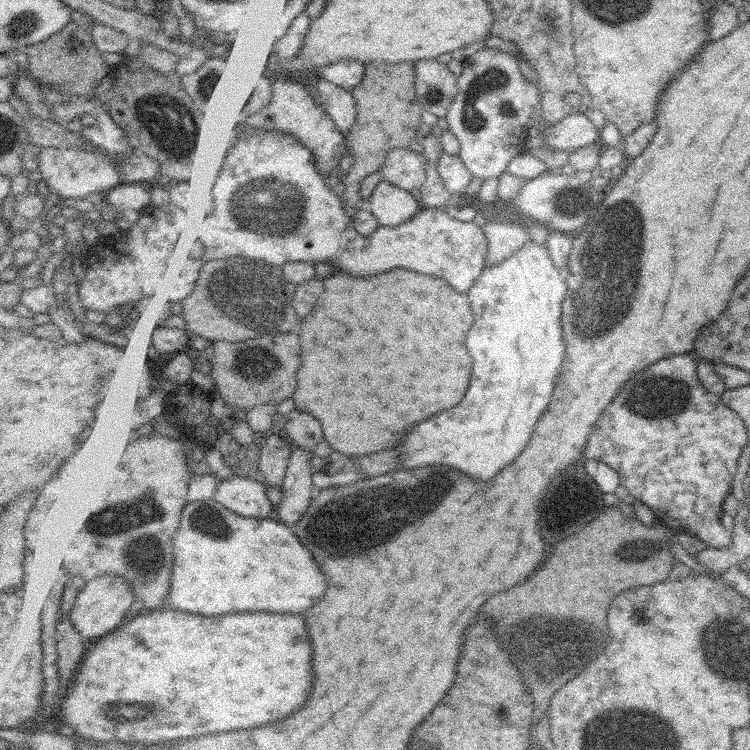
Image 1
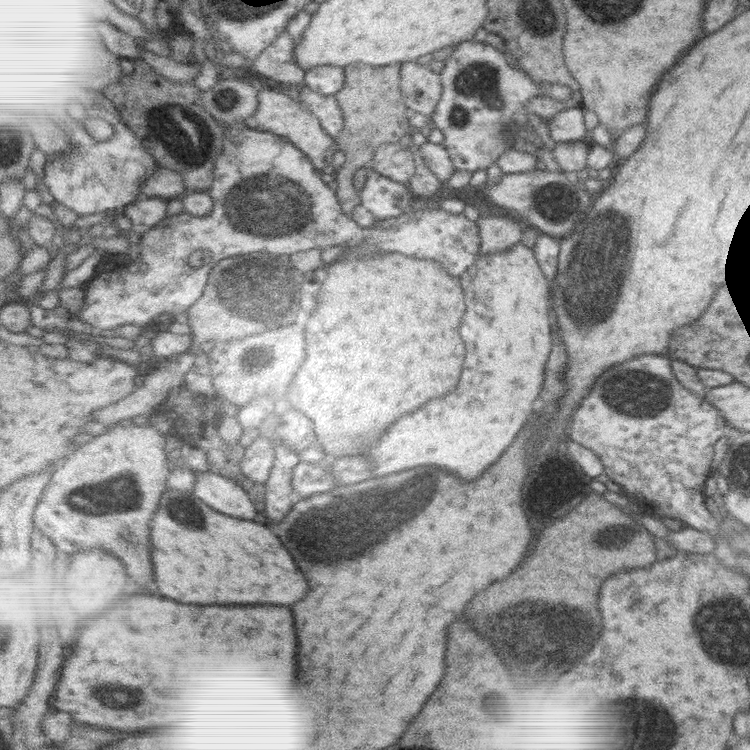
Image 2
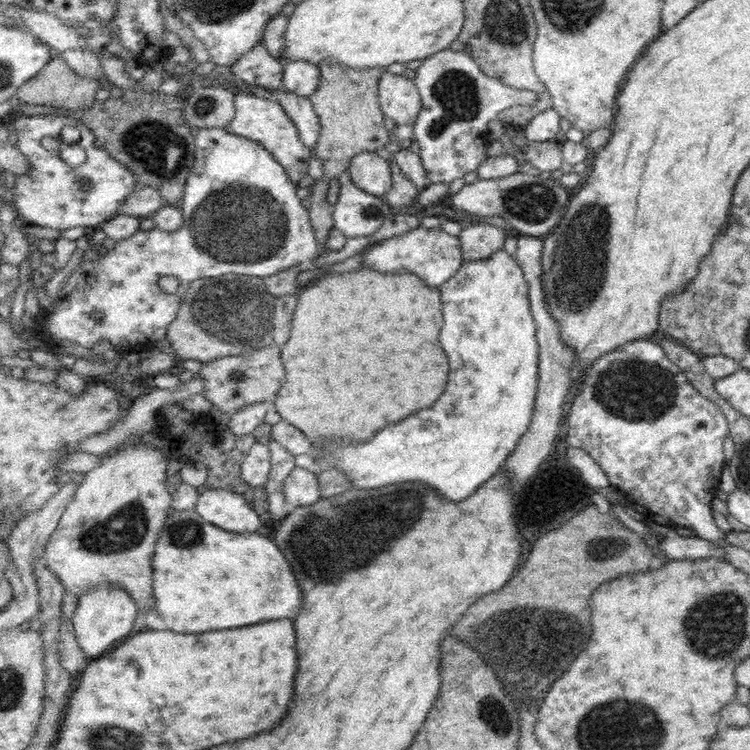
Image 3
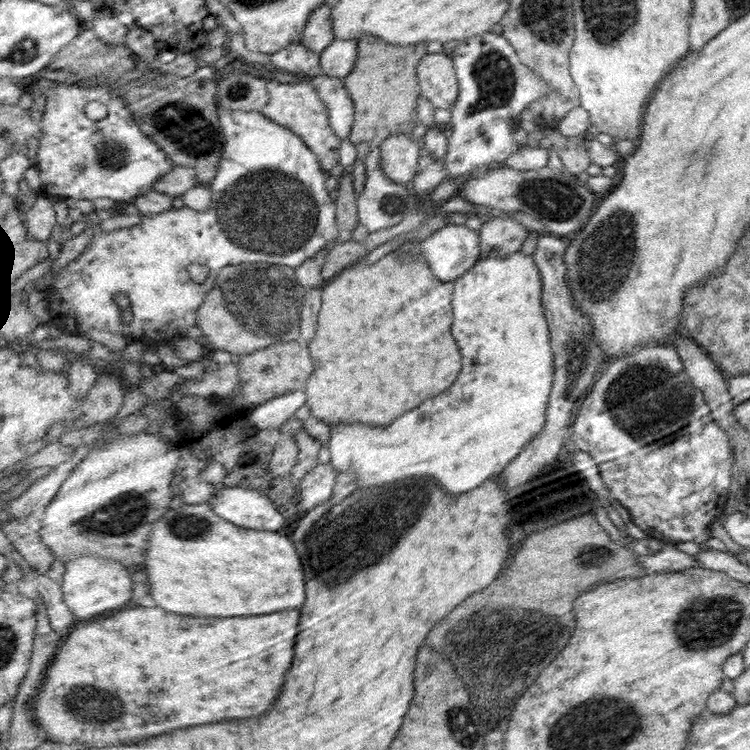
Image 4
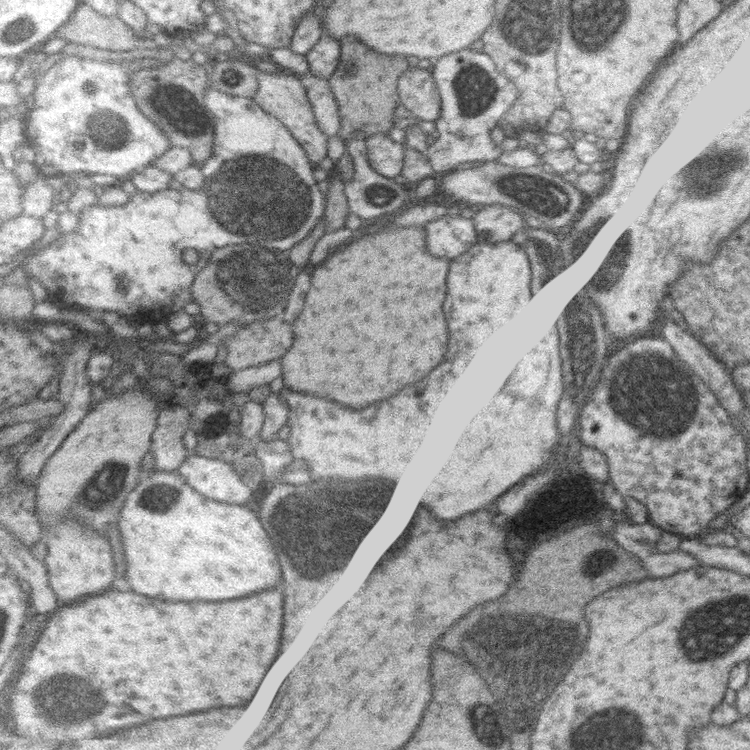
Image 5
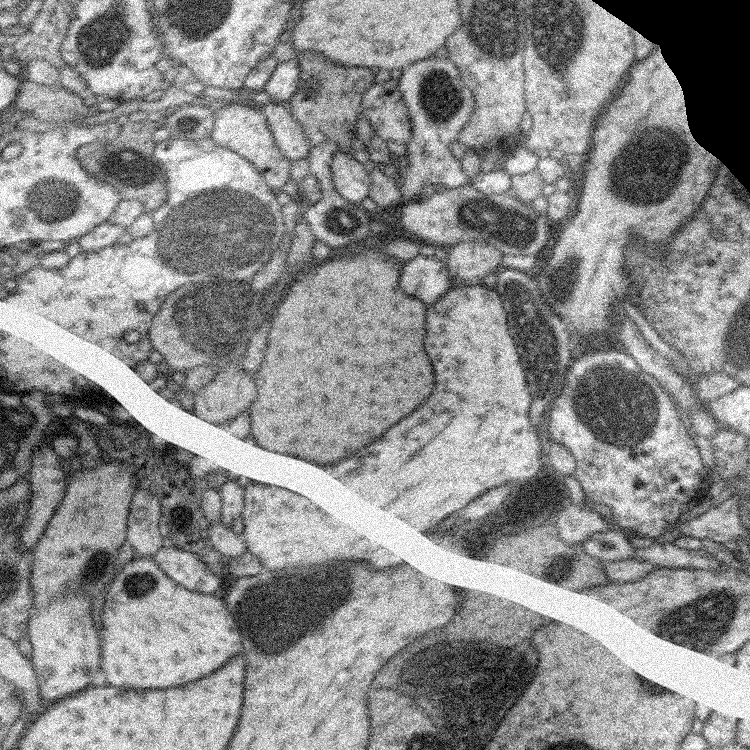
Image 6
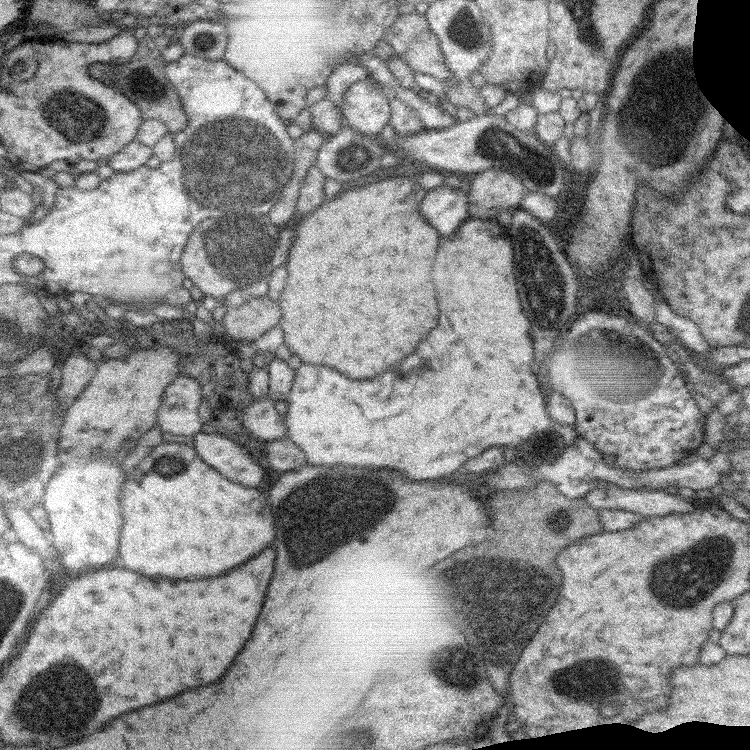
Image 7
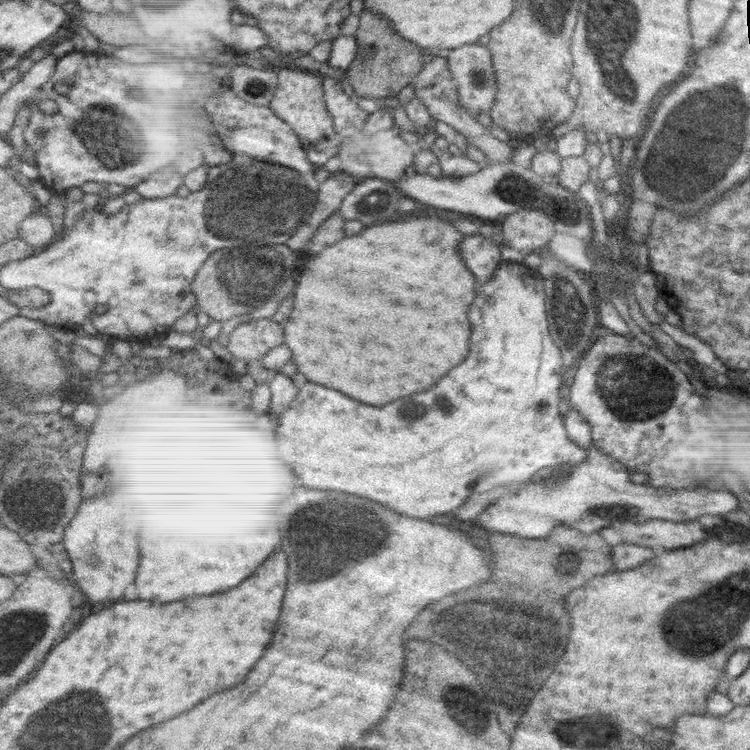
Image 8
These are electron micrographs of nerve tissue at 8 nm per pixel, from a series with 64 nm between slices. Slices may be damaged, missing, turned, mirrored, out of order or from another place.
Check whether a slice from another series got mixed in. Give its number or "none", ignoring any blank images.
none

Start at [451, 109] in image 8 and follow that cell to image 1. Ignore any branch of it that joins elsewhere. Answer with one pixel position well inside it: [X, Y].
[436, 86]

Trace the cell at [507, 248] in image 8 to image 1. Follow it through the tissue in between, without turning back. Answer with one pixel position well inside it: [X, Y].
[505, 239]

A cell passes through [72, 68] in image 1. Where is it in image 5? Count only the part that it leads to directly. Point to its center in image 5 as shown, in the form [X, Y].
[89, 27]

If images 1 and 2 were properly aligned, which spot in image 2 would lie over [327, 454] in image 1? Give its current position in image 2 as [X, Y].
[315, 460]

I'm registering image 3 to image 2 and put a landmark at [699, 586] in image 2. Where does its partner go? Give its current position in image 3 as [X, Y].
[696, 589]

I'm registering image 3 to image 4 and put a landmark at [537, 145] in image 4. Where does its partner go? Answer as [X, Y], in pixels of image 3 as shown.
[509, 153]

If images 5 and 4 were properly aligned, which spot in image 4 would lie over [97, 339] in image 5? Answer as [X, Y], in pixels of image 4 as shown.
[101, 369]

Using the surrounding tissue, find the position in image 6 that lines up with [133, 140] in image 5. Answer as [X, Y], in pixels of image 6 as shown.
[78, 207]

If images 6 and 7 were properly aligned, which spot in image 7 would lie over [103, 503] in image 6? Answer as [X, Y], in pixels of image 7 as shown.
[134, 392]

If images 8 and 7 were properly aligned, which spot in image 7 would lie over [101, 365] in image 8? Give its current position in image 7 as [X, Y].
[97, 326]

